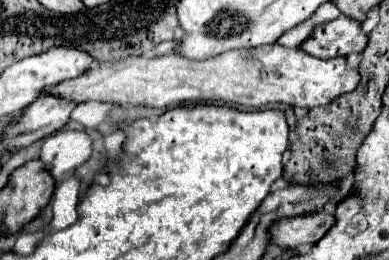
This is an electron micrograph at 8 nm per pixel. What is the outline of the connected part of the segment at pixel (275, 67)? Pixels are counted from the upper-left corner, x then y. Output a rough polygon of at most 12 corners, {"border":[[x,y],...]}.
{"border":[[297,48],[107,60],[43,94],[167,108],[315,108],[355,90]]}

